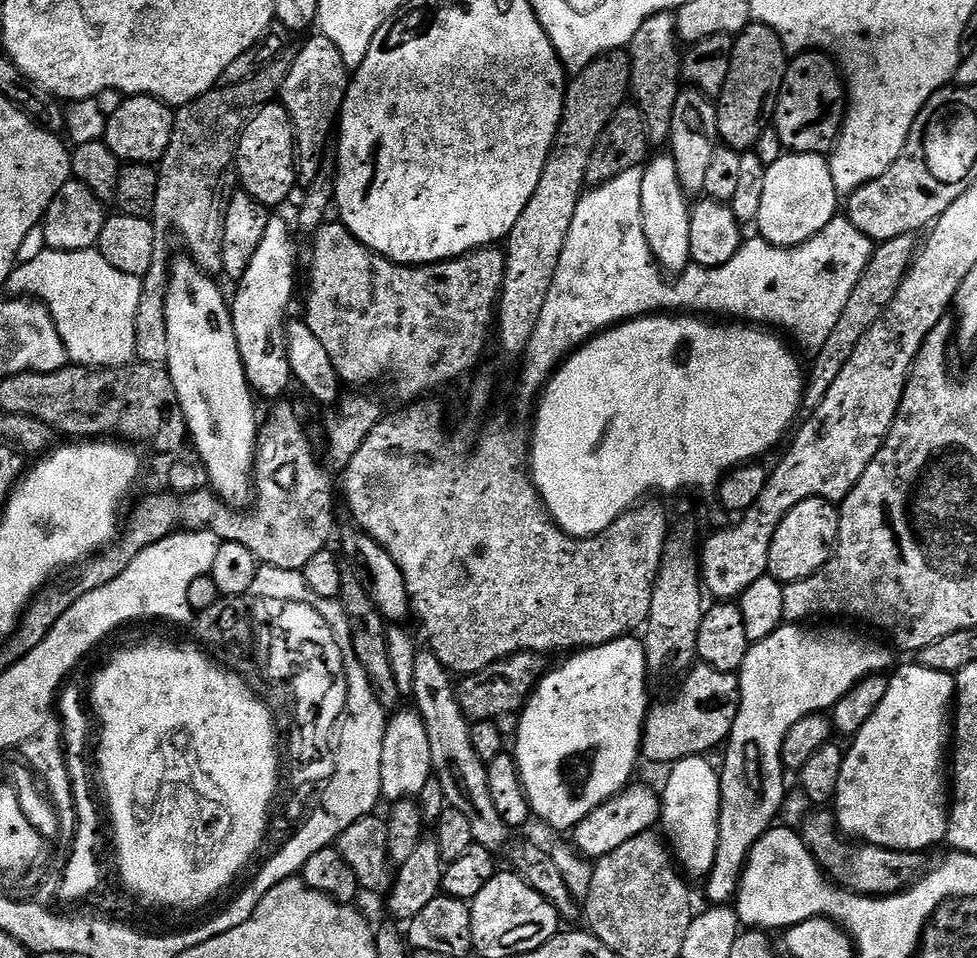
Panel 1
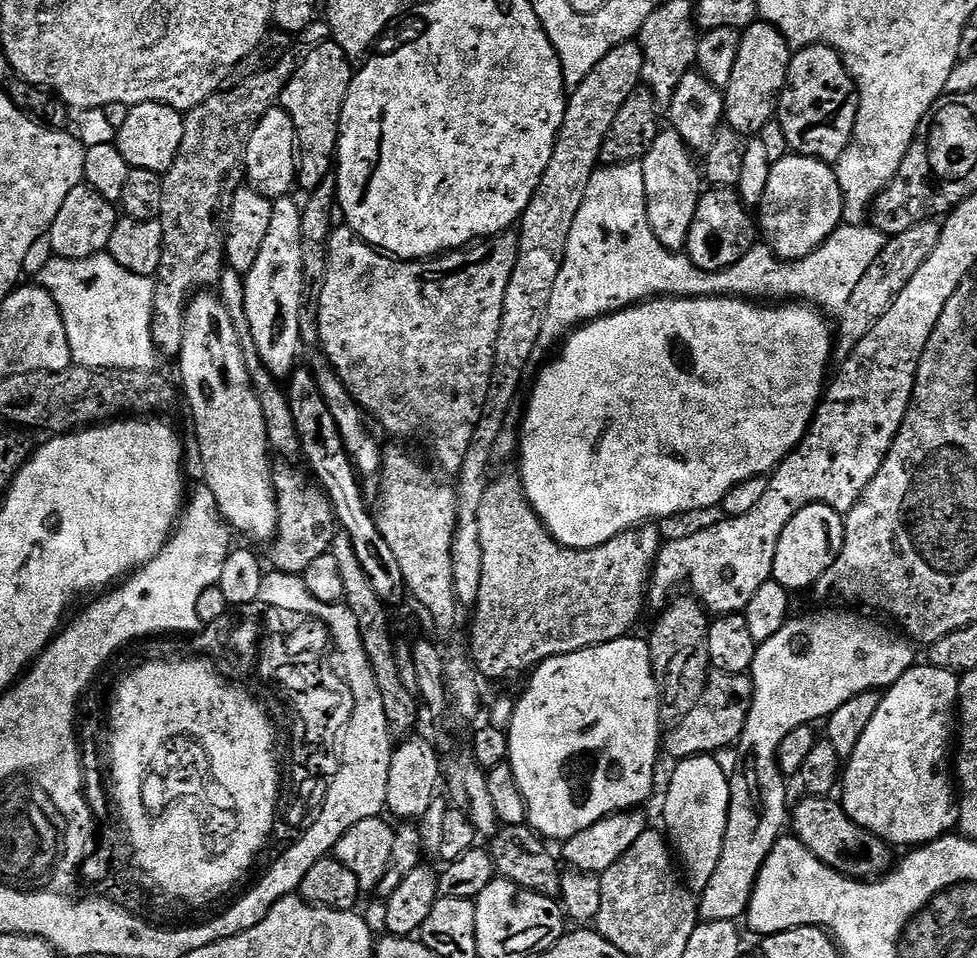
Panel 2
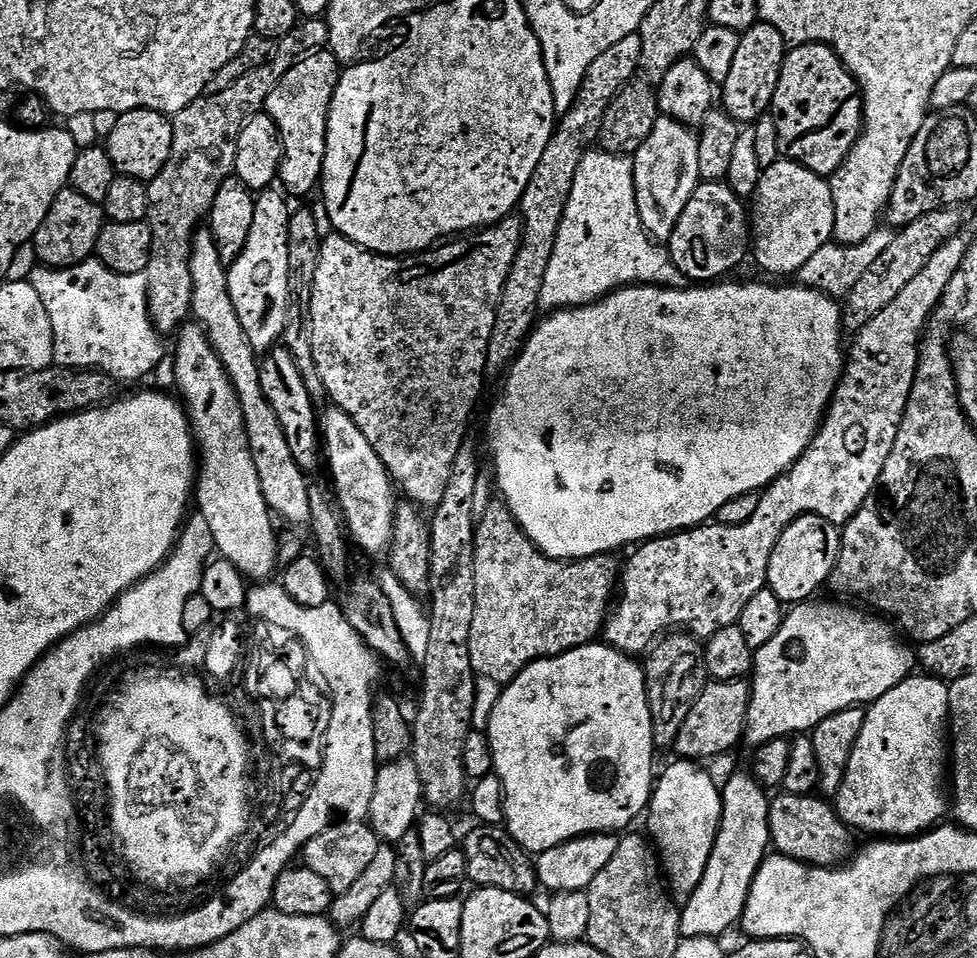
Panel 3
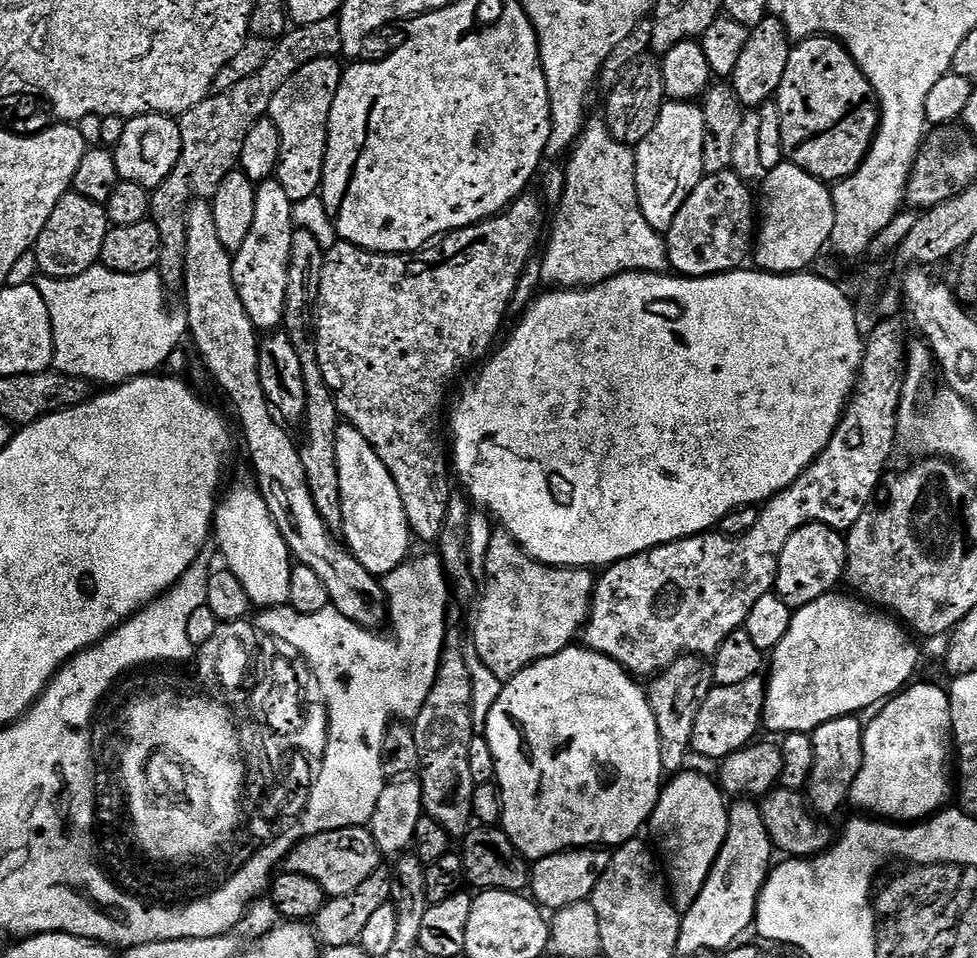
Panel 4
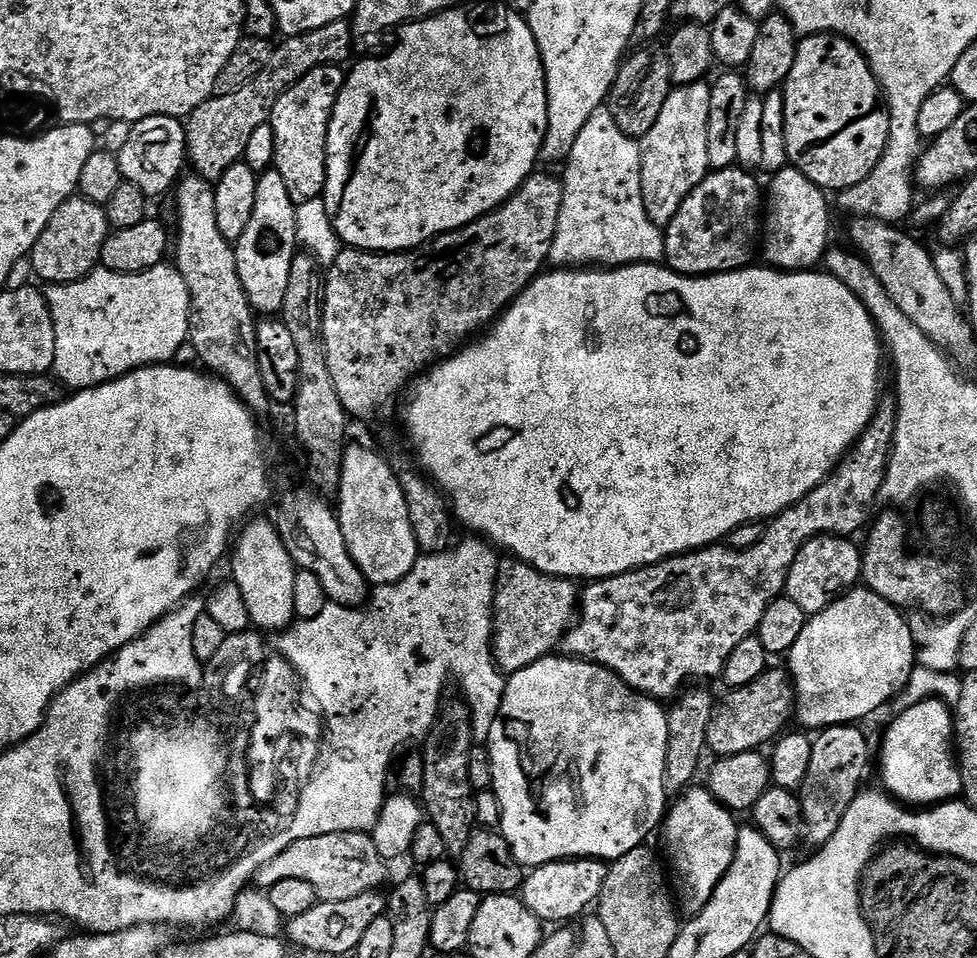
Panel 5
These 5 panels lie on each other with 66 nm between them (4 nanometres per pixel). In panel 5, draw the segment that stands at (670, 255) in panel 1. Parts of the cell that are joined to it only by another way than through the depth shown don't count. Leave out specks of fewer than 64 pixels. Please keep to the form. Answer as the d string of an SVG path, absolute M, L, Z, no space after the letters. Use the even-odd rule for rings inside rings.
M708 82L673 87L666 98L666 106L662 106L662 114L658 114L658 122L654 122L654 127L642 137L642 194L650 218L658 225L666 226L672 221L684 199L703 182L710 171L706 158L706 122L710 122L711 89L711 83Z

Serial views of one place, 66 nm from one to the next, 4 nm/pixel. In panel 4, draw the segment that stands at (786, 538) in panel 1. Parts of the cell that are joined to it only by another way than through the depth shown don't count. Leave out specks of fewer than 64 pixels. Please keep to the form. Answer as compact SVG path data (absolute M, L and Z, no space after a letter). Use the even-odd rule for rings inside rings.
M825 524L802 526L786 540L786 546L782 548L774 591L794 610L806 606L841 587L839 584L844 580L847 557L847 539L836 529Z

